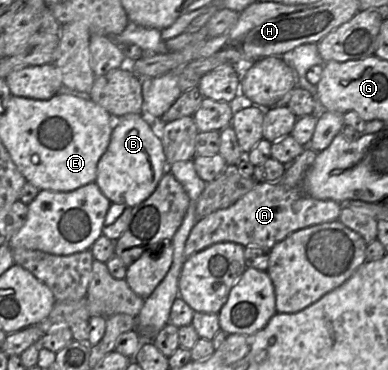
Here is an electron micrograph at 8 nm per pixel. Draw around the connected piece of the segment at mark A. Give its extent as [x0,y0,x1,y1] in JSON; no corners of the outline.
[184,149,342,259]

